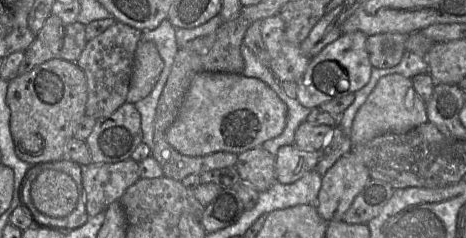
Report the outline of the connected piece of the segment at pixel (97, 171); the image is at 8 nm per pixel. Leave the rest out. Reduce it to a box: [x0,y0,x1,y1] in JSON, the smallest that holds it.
[82,158,140,217]

